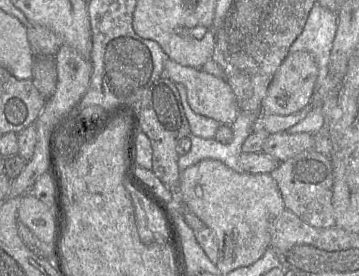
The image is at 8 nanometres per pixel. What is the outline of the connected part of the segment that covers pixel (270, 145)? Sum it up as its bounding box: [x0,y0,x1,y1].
[262,131,315,162]

